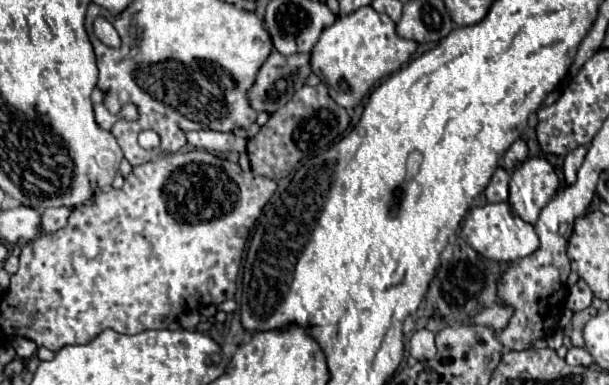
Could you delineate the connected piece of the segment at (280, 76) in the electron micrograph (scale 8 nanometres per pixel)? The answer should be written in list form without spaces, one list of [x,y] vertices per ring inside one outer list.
[[[272,51],[270,57],[264,61],[258,79],[254,83],[254,87],[250,89],[250,105],[260,113],[260,111],[268,111],[274,113],[276,109],[284,107],[292,95],[306,85],[308,75],[312,73],[310,69],[310,53],[294,53],[292,57],[284,57],[282,53]]]

